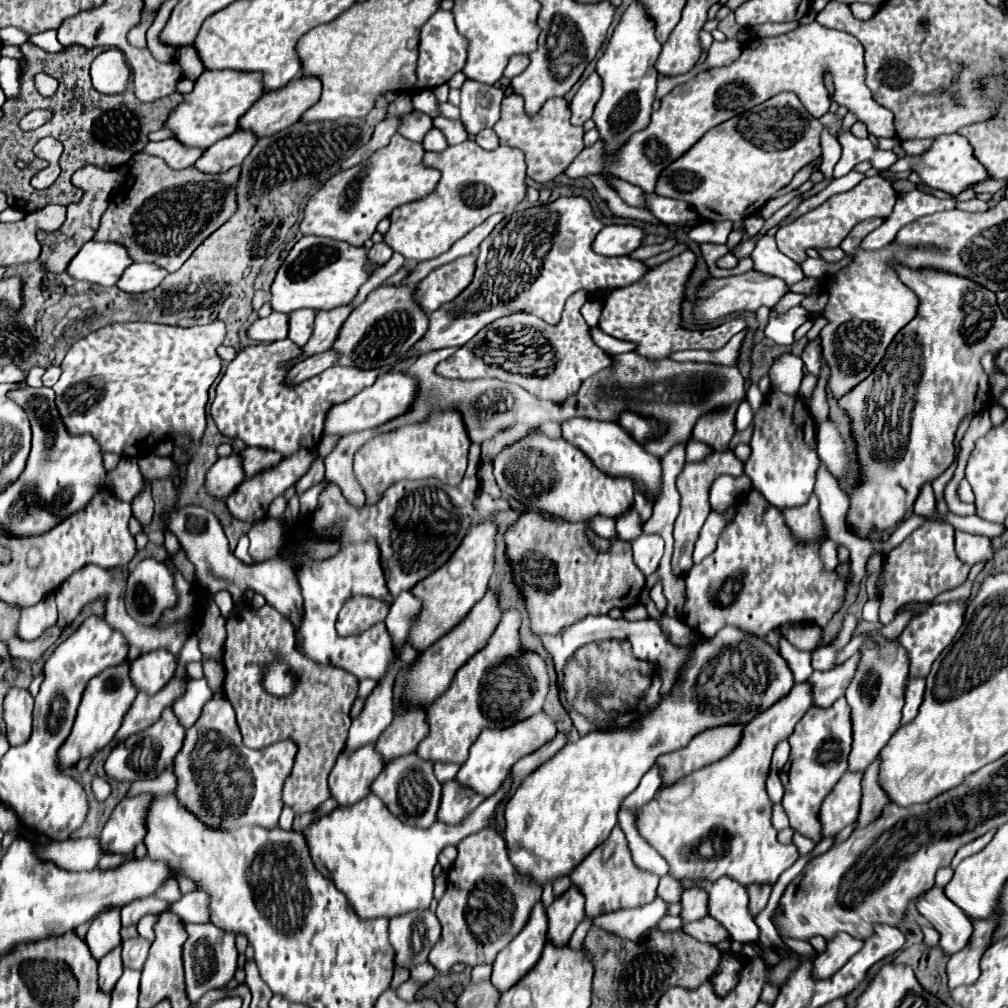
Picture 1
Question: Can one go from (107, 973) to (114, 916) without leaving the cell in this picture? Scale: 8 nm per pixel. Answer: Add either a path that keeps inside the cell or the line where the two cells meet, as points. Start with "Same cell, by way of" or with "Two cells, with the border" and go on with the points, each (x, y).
Two cells, with the border (98, 961), (100, 961), (104, 956), (106, 956), (106, 954), (108, 954), (108, 952), (111, 952), (114, 948), (121, 946)

